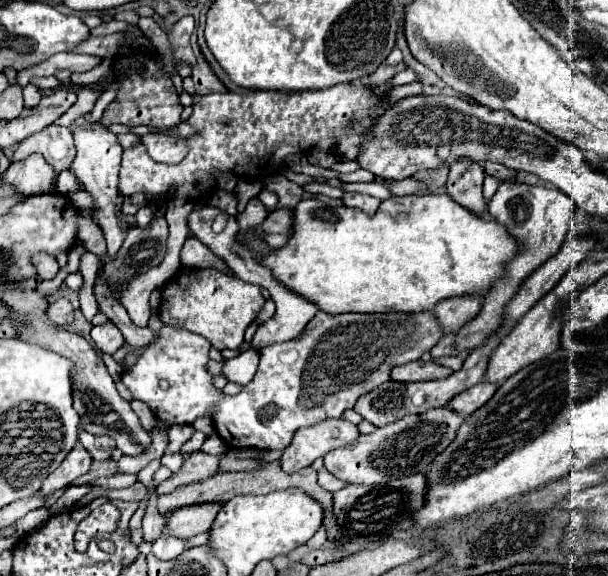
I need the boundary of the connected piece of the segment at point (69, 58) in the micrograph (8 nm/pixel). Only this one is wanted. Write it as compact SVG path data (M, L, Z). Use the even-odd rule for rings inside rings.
M60 52L54 54L52 58L40 62L40 66L30 66L28 70L20 70L16 74L18 84L24 88L32 78L44 78L44 76L56 76L56 72L60 70L68 70L68 72L88 72L94 66L98 66L102 60L100 56L92 56L92 54L74 54L74 52Z

